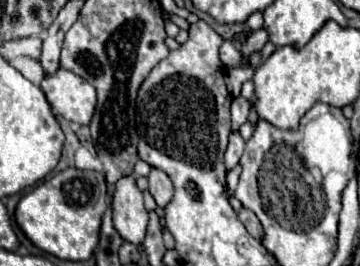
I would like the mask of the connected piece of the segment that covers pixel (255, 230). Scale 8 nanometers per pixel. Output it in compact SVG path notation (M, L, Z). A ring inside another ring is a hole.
M240 209L238 211L238 219L244 223L244 227L246 227L246 231L252 235L252 237L256 237L256 239L260 239L262 237L262 227L260 227L260 221L258 221L258 217L250 211L250 209Z

